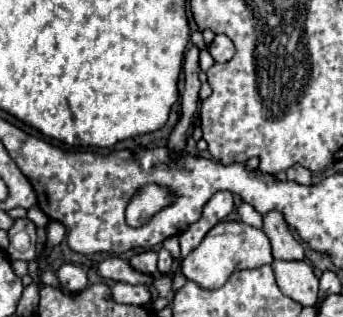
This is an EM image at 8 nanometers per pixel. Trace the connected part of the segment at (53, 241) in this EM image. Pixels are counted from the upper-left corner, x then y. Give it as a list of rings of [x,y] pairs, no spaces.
[[[49,221],[47,223],[47,247],[57,247],[61,241],[63,241],[63,237],[65,237],[65,225],[63,223],[59,223],[59,221]]]

